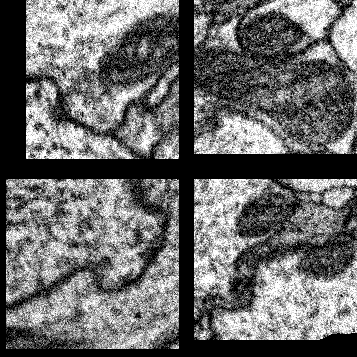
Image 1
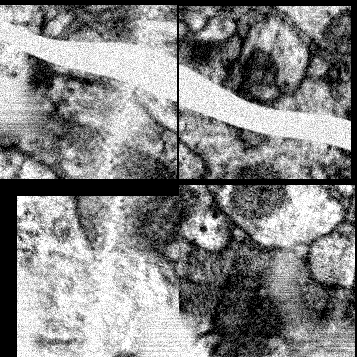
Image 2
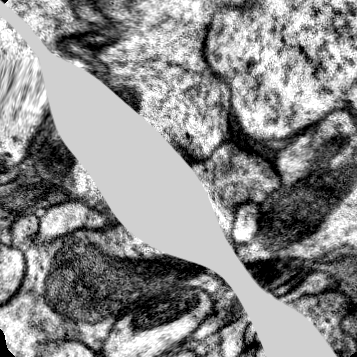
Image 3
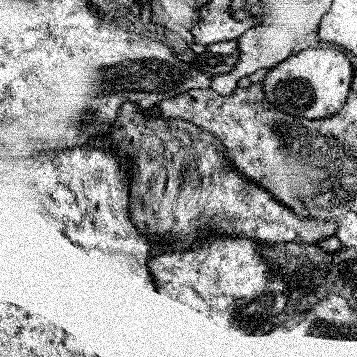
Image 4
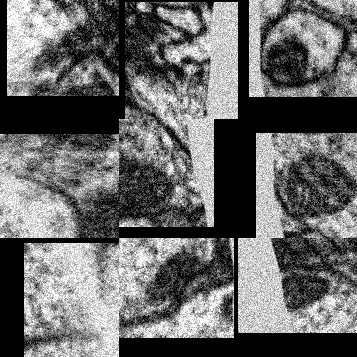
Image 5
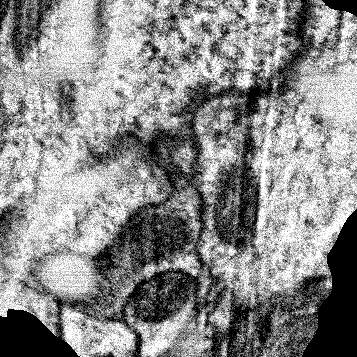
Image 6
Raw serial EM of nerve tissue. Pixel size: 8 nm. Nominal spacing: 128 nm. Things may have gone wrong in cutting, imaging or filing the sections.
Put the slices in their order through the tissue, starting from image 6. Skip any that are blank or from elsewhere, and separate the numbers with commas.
6, 1, 3, 4, 5, 2

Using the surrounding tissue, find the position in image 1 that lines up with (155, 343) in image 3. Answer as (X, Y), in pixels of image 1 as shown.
(294, 6)

